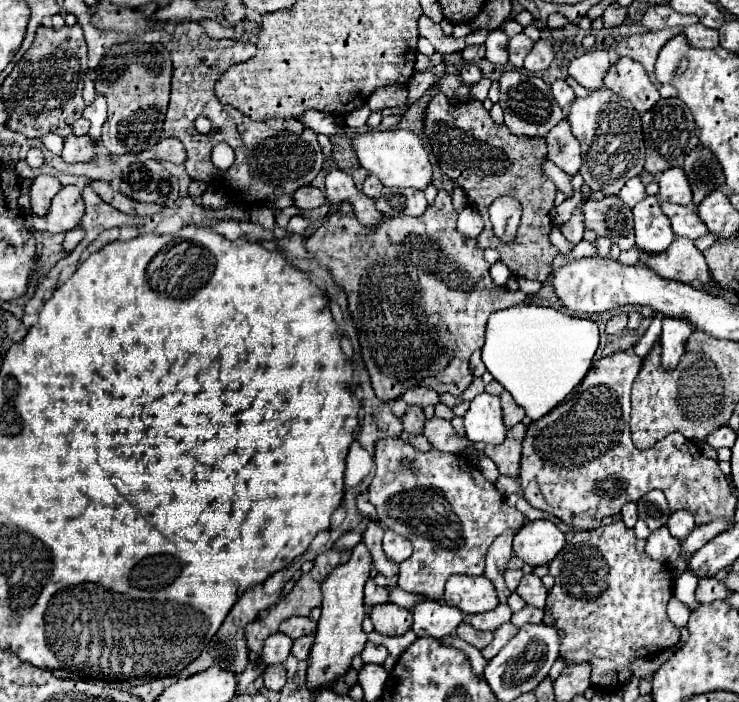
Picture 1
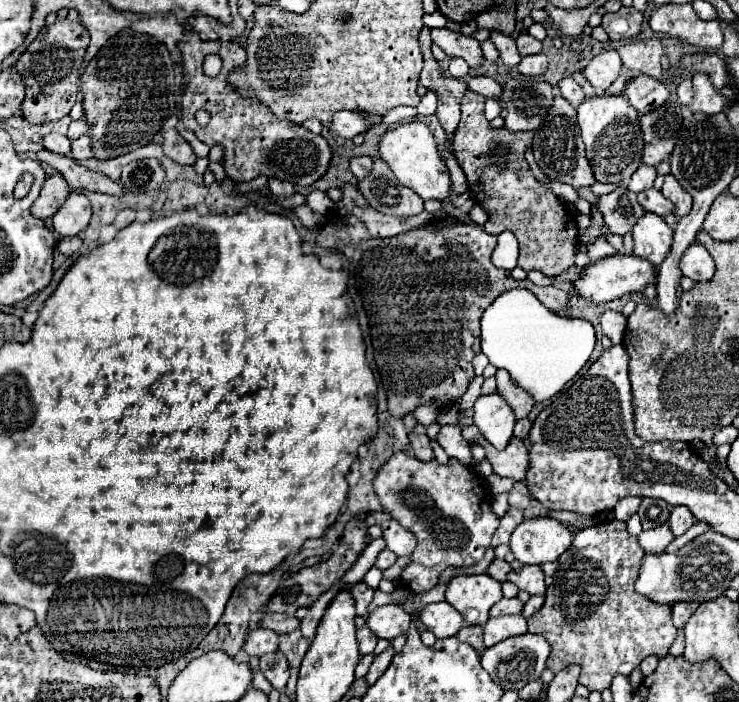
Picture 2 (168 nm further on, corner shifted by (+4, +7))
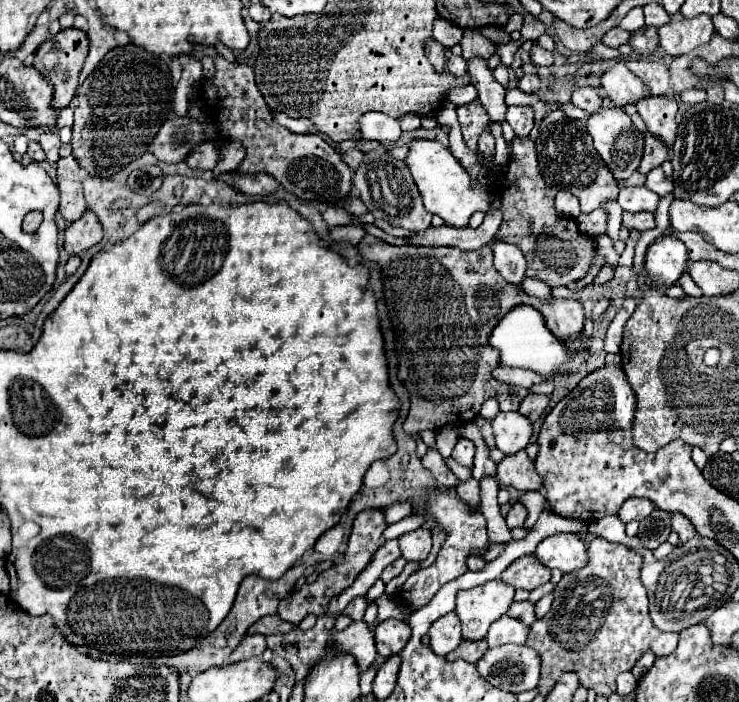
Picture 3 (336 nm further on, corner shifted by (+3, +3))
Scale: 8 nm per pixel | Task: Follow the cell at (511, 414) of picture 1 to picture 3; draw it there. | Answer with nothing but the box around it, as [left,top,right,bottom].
[519,395,549,421]

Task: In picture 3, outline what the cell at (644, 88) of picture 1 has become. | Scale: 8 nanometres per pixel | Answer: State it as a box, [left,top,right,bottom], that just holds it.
[637,97,677,147]

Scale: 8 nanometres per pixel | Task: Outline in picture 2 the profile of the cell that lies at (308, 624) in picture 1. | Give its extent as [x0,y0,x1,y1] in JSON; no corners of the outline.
[260,615,298,635]

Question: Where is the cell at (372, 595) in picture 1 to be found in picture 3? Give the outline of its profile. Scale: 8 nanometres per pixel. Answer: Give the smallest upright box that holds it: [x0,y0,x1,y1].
[345,597,369,621]

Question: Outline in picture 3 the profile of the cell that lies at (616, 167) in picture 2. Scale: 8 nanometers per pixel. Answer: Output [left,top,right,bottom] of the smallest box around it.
[587,109,643,181]

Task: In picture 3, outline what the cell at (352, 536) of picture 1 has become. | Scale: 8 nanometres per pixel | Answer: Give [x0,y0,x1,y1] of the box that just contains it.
[384,500,411,525]

